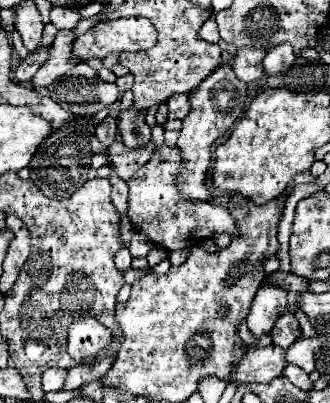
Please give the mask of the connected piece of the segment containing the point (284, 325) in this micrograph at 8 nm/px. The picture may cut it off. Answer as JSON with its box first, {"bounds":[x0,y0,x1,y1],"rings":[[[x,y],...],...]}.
{"bounds":[272,312,300,348],"rings":[[[286,312],[282,314],[274,328],[272,328],[272,340],[274,340],[274,346],[280,346],[280,348],[288,348],[294,344],[296,338],[300,338],[300,326],[298,326],[298,320],[294,314]]]}

